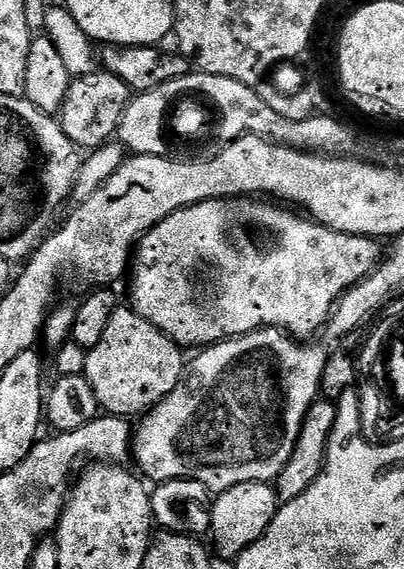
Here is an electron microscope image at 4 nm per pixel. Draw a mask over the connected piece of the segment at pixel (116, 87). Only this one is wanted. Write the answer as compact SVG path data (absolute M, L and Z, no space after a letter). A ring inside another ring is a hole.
M97 69L88 75L77 75L73 78L66 93L66 101L58 113L60 128L77 148L102 147L117 134L120 119L133 95L134 92L126 85L126 81L109 71Z

